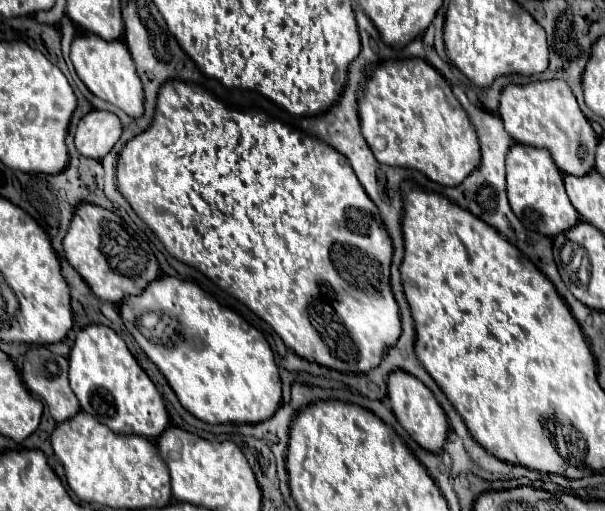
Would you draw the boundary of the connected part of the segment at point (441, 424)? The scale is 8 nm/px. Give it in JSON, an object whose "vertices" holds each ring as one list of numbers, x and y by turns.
{"vertices":[[393,371,387,377,387,397,391,401,391,409,397,417,397,421,403,425,403,429,427,451,437,453,449,433,449,423,447,417,441,409,441,405,437,403,435,395,413,375,405,373,405,371]]}

